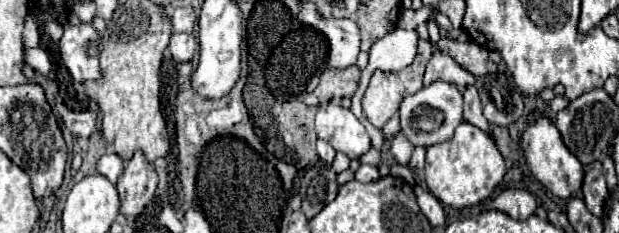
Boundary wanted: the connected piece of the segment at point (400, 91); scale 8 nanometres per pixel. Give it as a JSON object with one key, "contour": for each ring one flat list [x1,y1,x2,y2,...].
{"contour":[[420,38,420,40,418,40,418,52,416,52,414,62,412,62,410,66,406,66,406,68,400,70,400,72,380,72,380,70,376,70,376,72,372,74,370,84,368,84,368,88,366,88,364,96,362,96,362,112,364,112,364,116,370,120,370,124,374,124,376,128,382,128,382,126,398,112,402,98,404,98,406,94,414,94,414,92,418,92,418,90,422,88,422,76,424,76,424,68,426,68,426,64,428,64,430,56,432,56,432,46,430,46,430,42]]}

